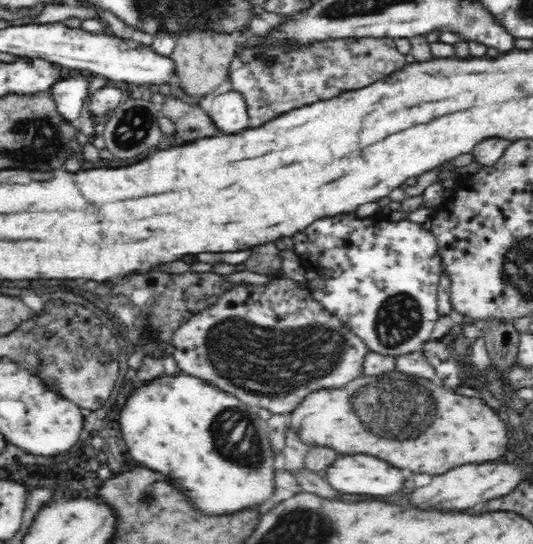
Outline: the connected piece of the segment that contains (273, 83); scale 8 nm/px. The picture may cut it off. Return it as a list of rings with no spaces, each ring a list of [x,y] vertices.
[[[274,30],[259,36],[255,43],[244,44],[236,55],[236,63],[230,70],[227,85],[229,90],[238,93],[247,103],[251,128],[259,128],[265,122],[273,120],[279,114],[285,114],[293,108],[303,108],[313,102],[330,100],[339,97],[342,92],[354,88],[363,88],[367,84],[373,84],[389,76],[395,70],[406,65],[405,55],[398,51],[393,38],[377,38],[375,36],[347,36],[343,39],[325,39],[312,42],[298,42],[295,38],[282,38],[278,41],[273,39]]]

